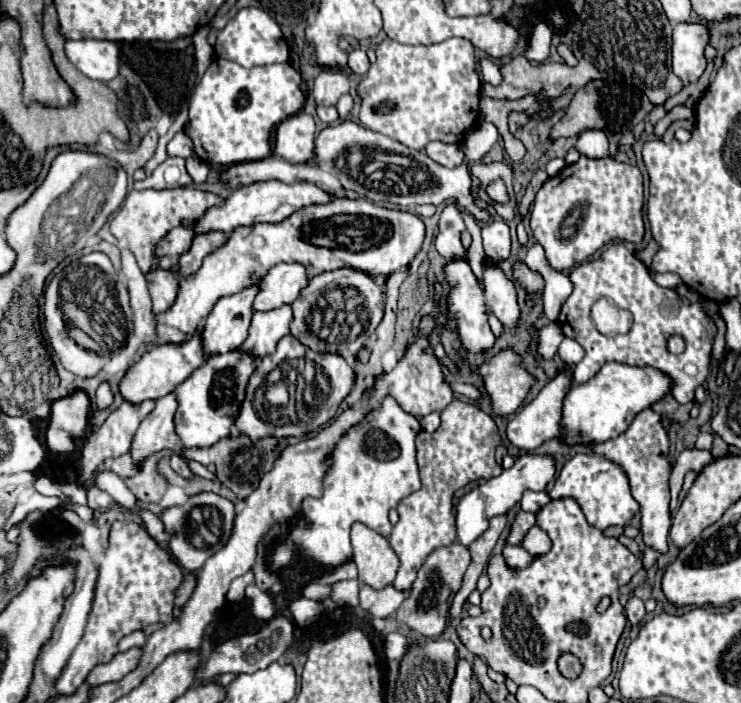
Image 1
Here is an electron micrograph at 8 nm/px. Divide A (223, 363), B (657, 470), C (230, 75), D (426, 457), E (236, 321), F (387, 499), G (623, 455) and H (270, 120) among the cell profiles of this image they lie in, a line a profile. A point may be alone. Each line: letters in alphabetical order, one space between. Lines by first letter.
A
B G
C H
D
E
F

